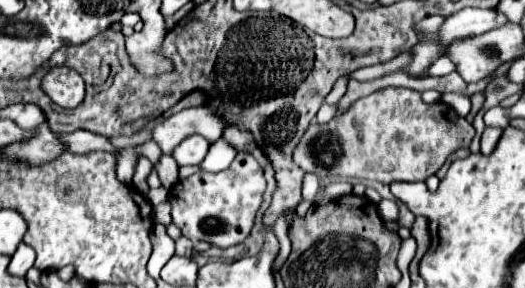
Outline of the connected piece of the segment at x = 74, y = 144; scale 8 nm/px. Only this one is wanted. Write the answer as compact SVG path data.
M73 131L69 135L59 135L59 139L63 139L71 153L87 153L87 151L115 151L115 147L109 143L107 137L95 135L91 131Z

